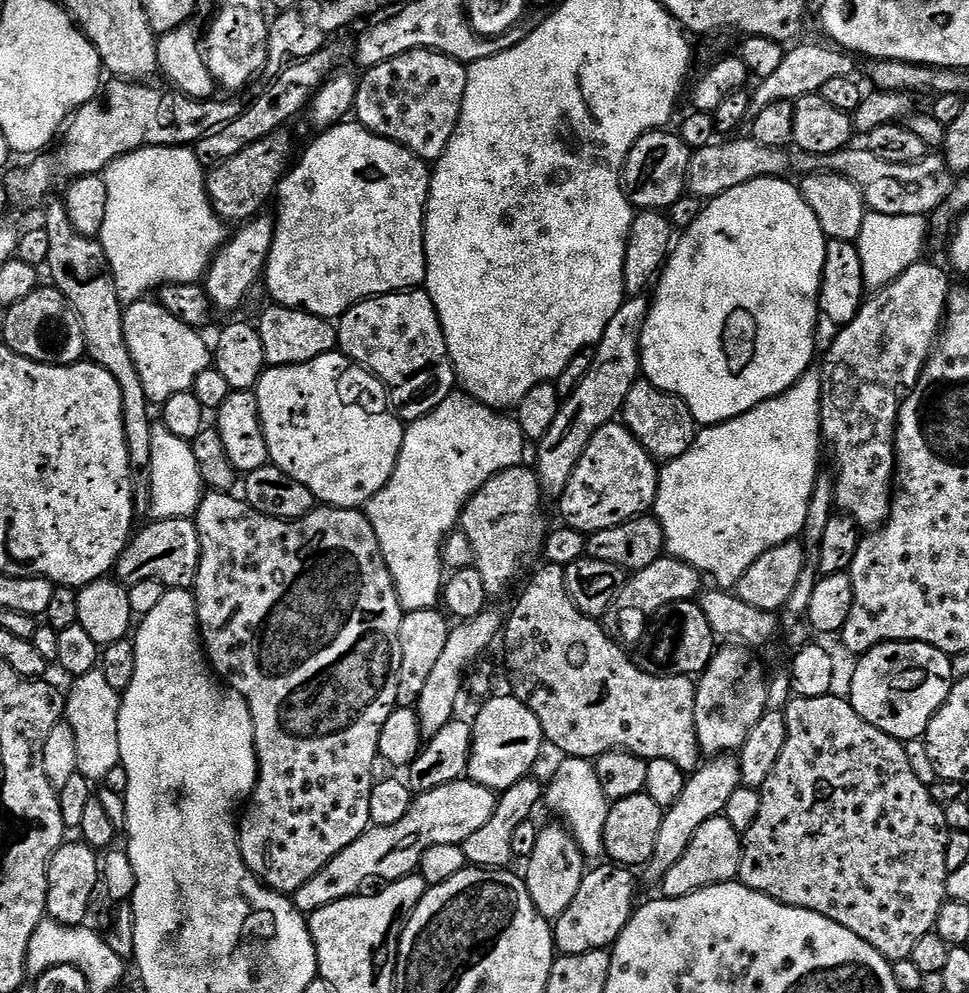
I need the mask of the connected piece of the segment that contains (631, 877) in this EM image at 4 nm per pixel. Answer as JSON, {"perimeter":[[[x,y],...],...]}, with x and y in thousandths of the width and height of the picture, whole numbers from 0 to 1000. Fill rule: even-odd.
{"perimeter":[[[619,868],[616,874],[608,873],[603,879],[601,888],[596,892],[596,900],[592,900],[592,908],[580,916],[580,920],[572,928],[570,946],[574,949],[574,958],[578,963],[591,963],[592,961],[605,961],[606,959],[621,959],[631,956],[636,946],[646,937],[654,915],[656,906],[656,882],[651,873],[631,868]]]}

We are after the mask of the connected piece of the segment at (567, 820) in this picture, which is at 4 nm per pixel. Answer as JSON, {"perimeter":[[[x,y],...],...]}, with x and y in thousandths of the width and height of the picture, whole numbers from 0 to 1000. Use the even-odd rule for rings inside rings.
{"perimeter":[[[593,763],[579,764],[578,774],[575,775],[575,785],[564,791],[559,803],[560,809],[566,810],[570,818],[575,818],[579,822],[581,831],[586,834],[590,842],[594,845],[599,857],[604,863],[622,863],[623,856],[623,837],[625,836],[625,824],[630,807],[625,800],[621,800],[621,794],[615,783],[615,771],[609,765],[596,765]]]}

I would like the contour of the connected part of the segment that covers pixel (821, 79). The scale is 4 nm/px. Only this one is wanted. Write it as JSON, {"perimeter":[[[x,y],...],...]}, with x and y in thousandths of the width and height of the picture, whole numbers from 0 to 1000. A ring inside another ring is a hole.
{"perimeter":[[[822,43],[810,51],[807,63],[803,66],[803,70],[799,70],[799,75],[795,75],[795,79],[783,82],[779,86],[781,89],[775,94],[775,112],[777,114],[786,112],[787,109],[799,103],[808,101],[819,103],[829,97],[843,96],[848,91],[848,87],[852,87],[852,83],[857,83],[861,79],[877,81],[884,76],[882,74],[882,62],[884,63],[884,61],[874,51],[864,50],[853,43],[850,43],[851,45],[825,44]]]}

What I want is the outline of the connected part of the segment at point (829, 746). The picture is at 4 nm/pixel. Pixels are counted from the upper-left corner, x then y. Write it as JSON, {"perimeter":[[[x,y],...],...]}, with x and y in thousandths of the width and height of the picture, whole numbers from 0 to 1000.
{"perimeter":[[[864,699],[845,701],[844,703],[828,703],[821,701],[808,714],[809,730],[811,731],[811,747],[807,751],[807,759],[803,759],[803,767],[791,783],[791,788],[782,795],[784,811],[782,824],[778,824],[778,832],[767,839],[766,857],[764,859],[763,889],[774,896],[791,900],[811,912],[819,912],[828,916],[836,916],[840,920],[848,920],[857,924],[857,928],[865,928],[865,933],[873,933],[880,941],[885,941],[890,949],[902,953],[906,961],[913,963],[917,969],[936,967],[940,964],[943,953],[947,953],[950,945],[956,945],[966,933],[968,916],[978,906],[978,880],[976,872],[976,848],[980,835],[974,823],[974,815],[961,803],[959,791],[947,788],[947,779],[939,775],[939,765],[933,749],[906,735],[894,723],[881,715],[878,704],[871,705]]]}

